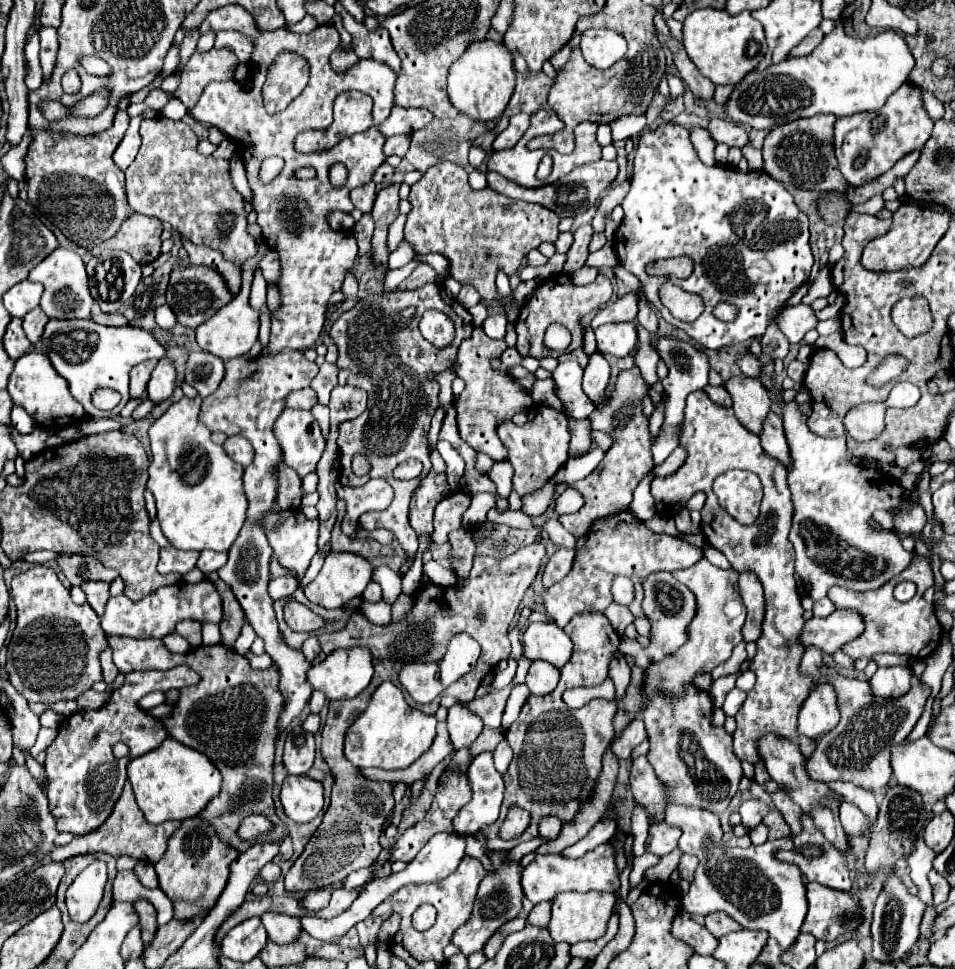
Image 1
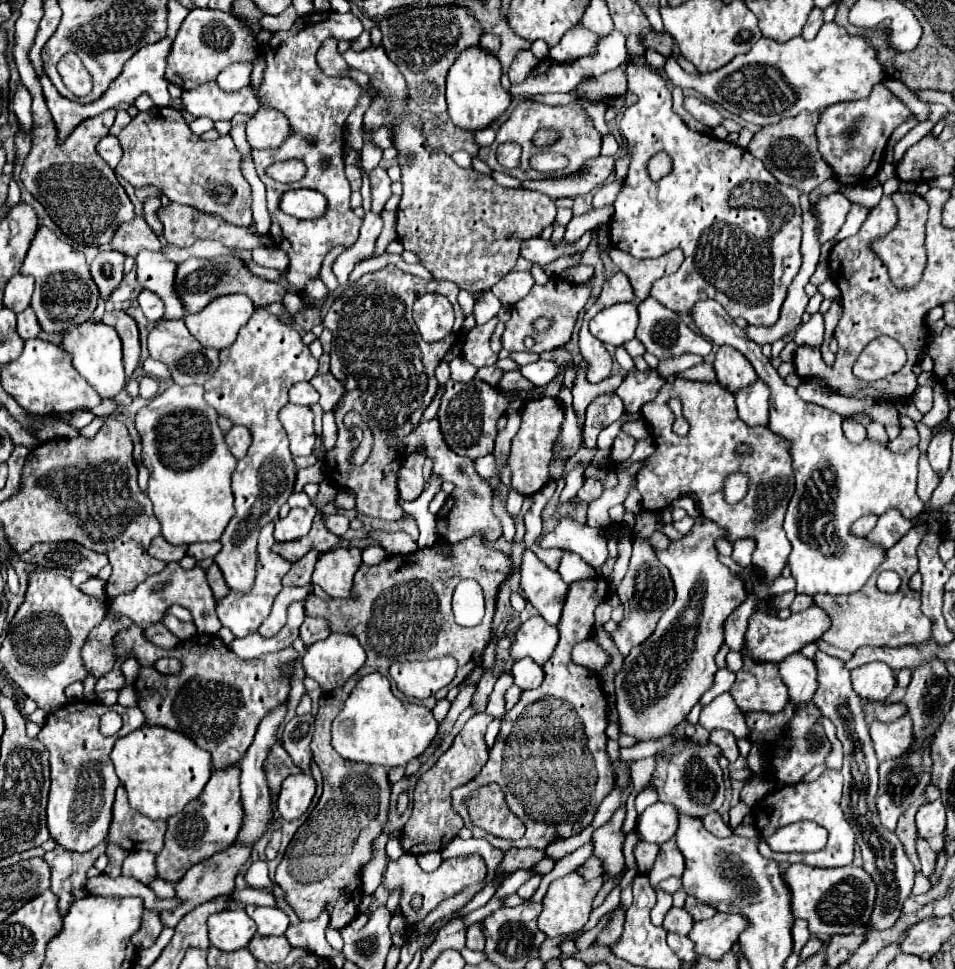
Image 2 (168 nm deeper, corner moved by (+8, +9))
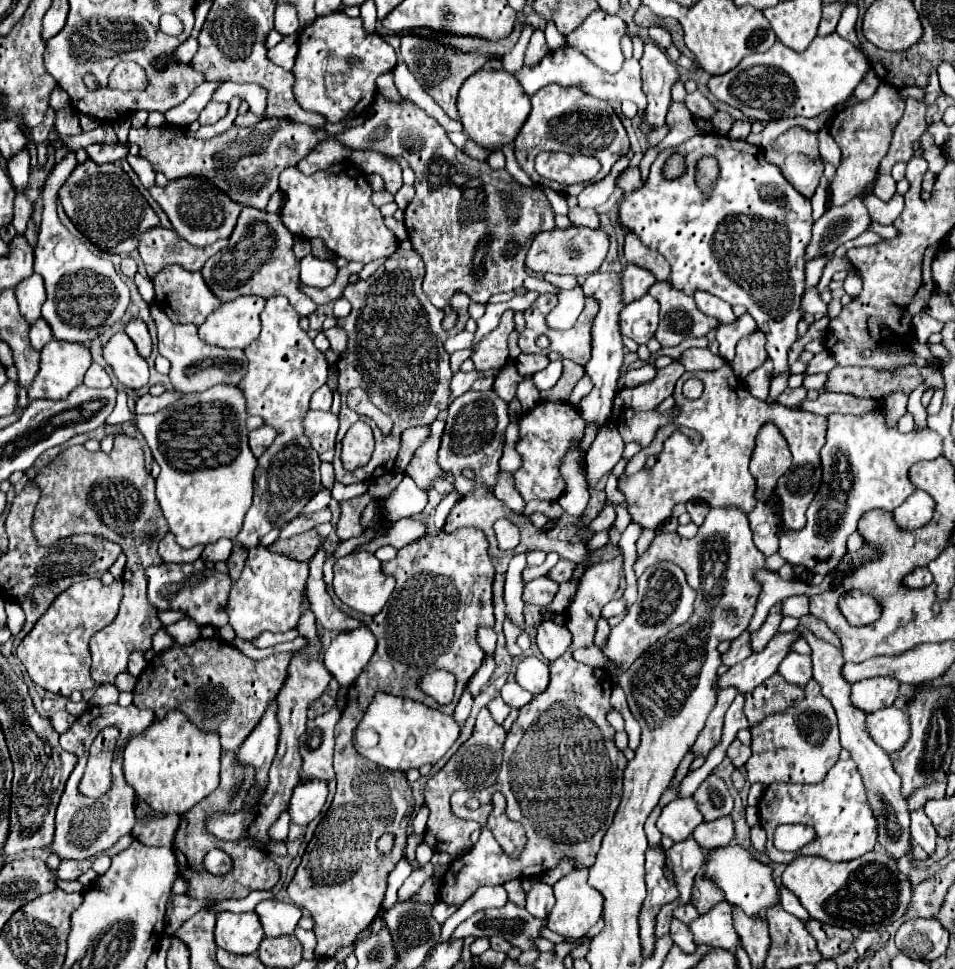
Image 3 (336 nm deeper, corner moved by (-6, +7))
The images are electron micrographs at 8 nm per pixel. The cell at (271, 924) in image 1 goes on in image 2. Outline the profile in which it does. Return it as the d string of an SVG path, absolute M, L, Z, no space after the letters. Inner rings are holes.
M246 905L246 913L256 921L260 935L284 935L290 921L288 915L278 907L258 907Z

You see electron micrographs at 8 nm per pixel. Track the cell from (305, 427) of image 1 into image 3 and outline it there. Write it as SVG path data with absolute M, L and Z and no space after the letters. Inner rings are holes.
M308 411L304 419L304 429L306 435L310 437L312 447L318 453L334 449L336 435L338 435L338 415L334 413L324 413L324 411Z

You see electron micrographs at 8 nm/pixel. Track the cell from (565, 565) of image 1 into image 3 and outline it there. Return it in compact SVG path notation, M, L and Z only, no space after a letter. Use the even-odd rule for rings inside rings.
M560 559L550 571L548 571L548 577L556 583L564 583L572 577L572 571L574 571L574 563L568 563L564 559Z

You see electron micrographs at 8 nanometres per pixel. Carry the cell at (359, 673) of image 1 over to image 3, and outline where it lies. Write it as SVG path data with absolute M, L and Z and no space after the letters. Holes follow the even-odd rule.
M368 627L340 633L324 651L324 665L344 687L356 681L376 651L376 637Z

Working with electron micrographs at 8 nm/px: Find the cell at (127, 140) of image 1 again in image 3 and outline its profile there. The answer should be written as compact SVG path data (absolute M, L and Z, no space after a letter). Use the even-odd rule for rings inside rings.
M116 143L116 145L96 145L96 151L92 151L92 145L86 147L88 159L94 163L114 163L118 159L124 159L128 153L128 145L126 143Z

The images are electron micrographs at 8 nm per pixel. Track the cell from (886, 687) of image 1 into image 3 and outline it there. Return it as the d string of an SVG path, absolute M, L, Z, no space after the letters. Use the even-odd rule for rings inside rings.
M864 679L852 685L852 705L864 713L890 707L898 697L900 683L896 679Z

